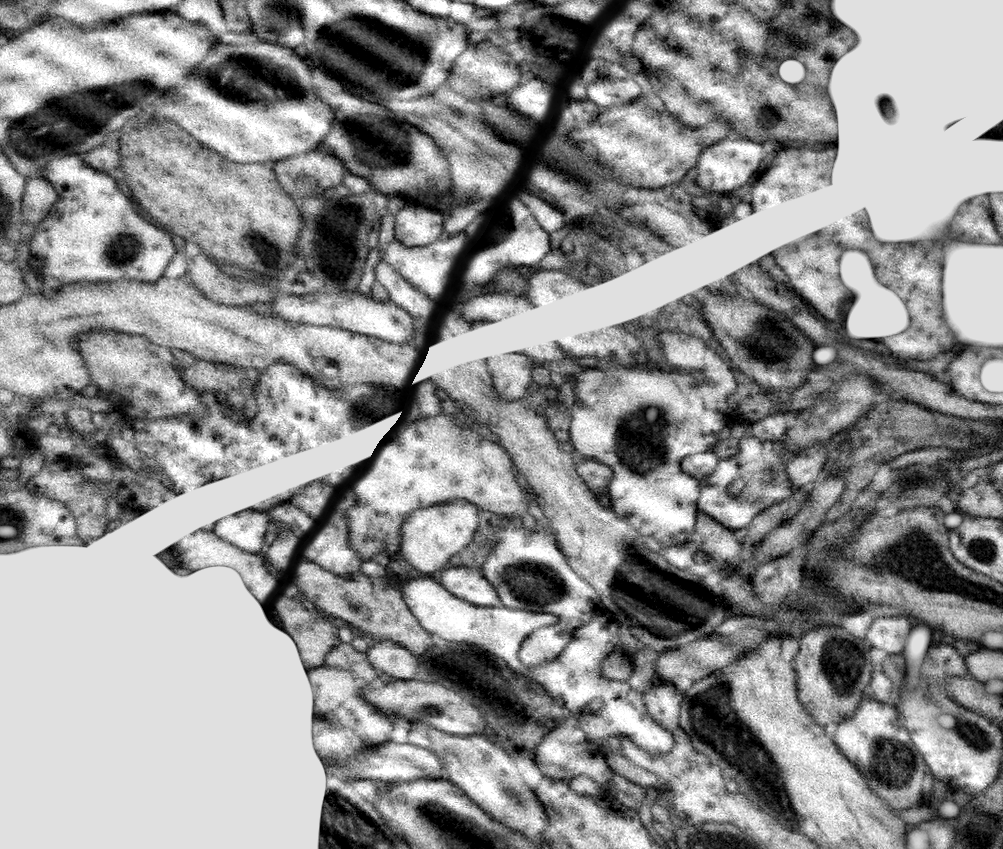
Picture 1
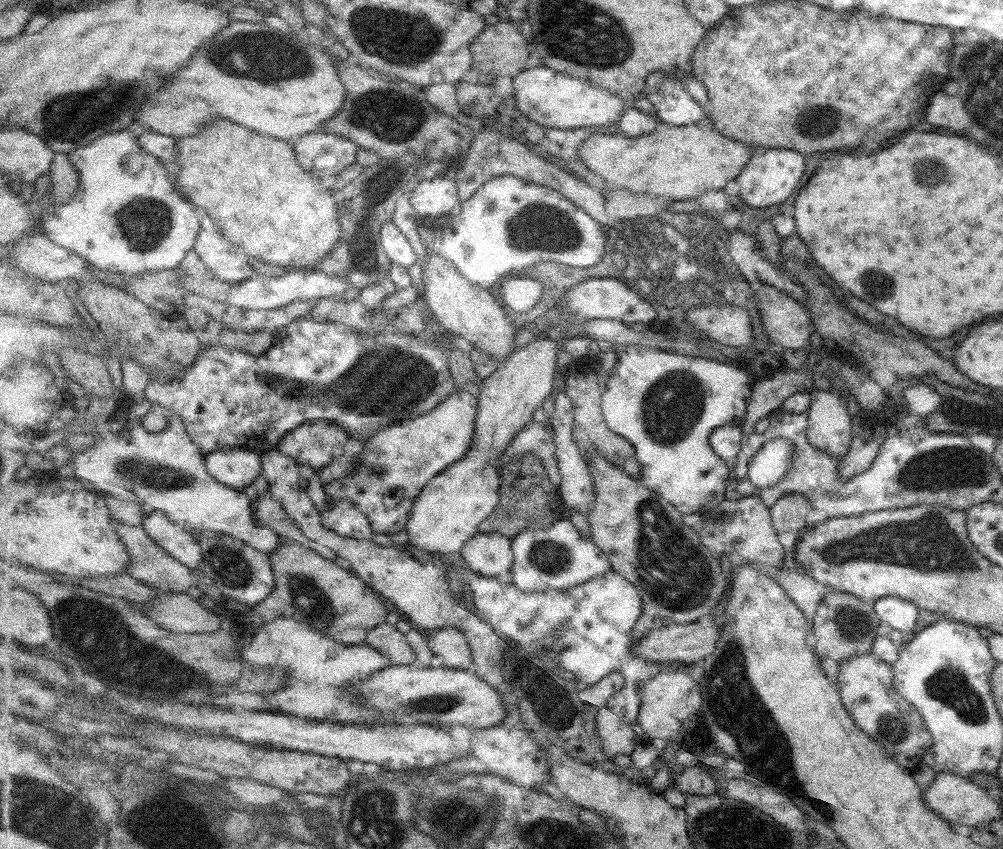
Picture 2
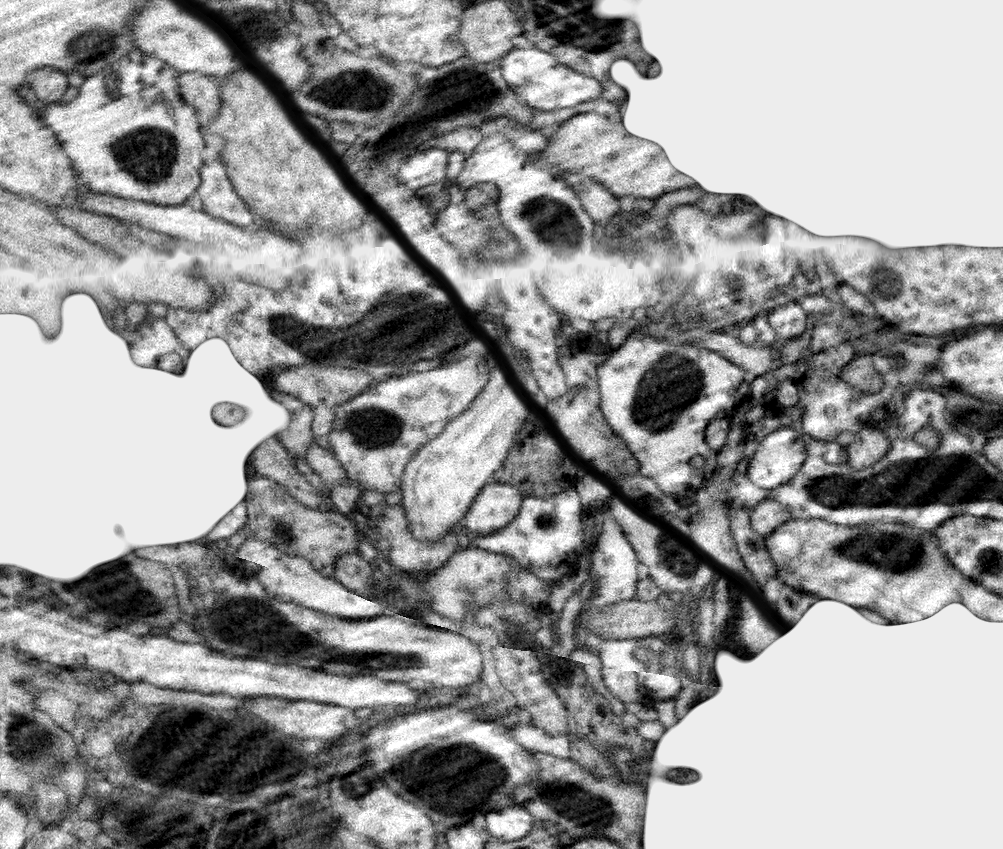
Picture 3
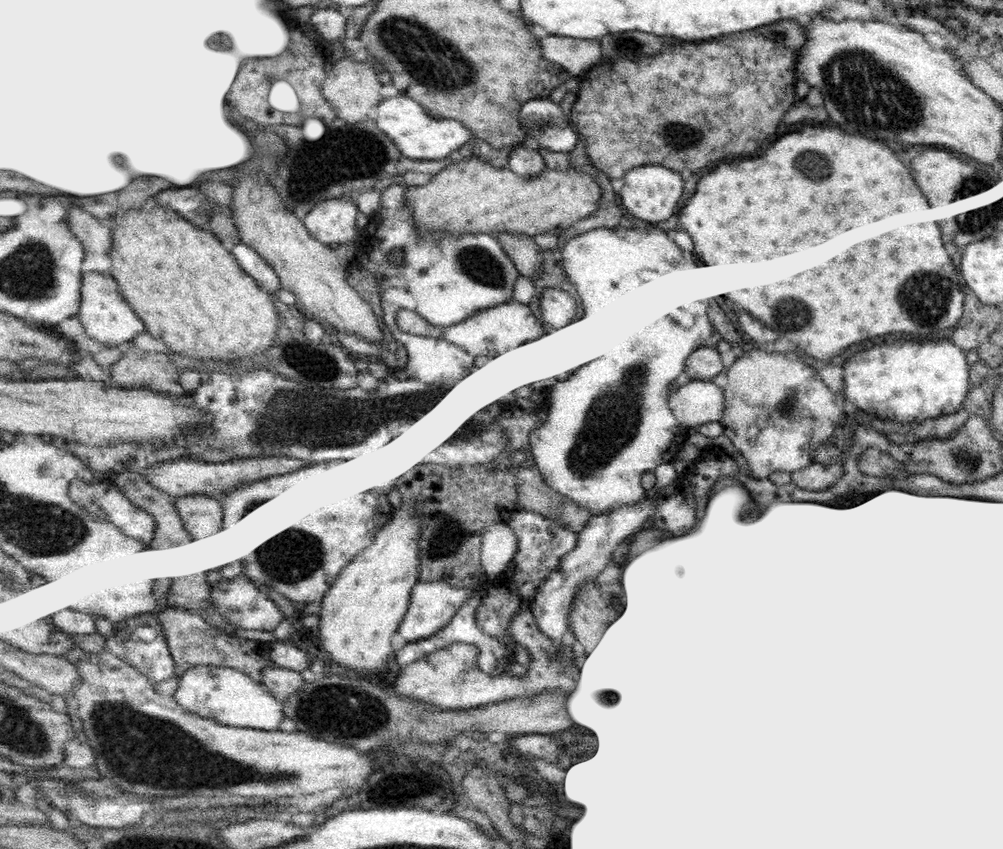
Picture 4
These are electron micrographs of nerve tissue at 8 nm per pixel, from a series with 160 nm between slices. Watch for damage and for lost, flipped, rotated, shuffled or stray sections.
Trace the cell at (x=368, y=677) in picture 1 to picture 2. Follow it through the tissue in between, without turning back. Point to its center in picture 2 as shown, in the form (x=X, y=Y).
(x=392, y=643)

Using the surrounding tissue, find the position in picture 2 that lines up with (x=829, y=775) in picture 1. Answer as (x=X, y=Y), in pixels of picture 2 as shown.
(x=833, y=746)

